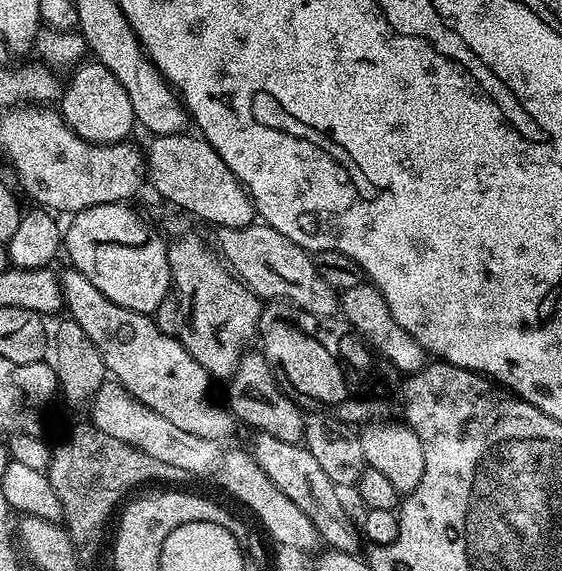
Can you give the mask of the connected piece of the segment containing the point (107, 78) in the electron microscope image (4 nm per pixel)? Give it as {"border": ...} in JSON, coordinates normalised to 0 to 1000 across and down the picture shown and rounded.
{"border":[[[157,105],[137,114],[125,135],[128,138],[123,144],[119,138],[103,173],[103,191],[125,226],[146,238],[146,245],[165,252],[222,247],[244,212],[238,187],[231,184],[231,168],[224,168],[224,154],[217,154],[210,133],[203,133],[203,126],[196,126],[196,119],[180,109]]]}

